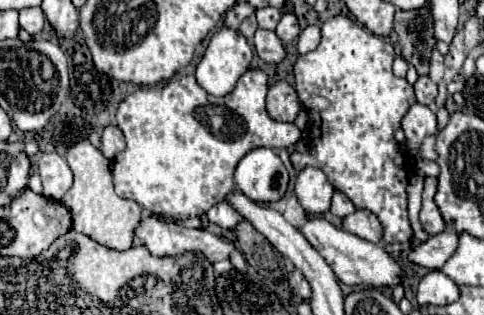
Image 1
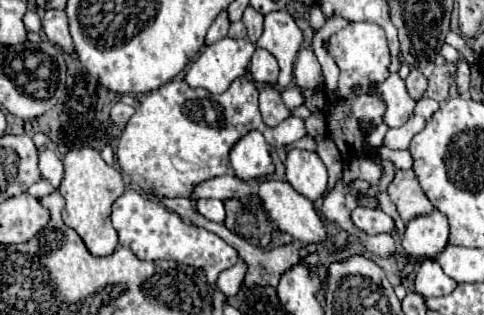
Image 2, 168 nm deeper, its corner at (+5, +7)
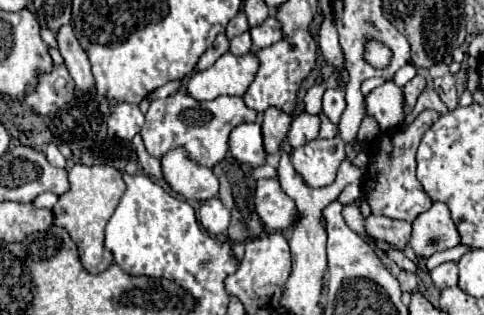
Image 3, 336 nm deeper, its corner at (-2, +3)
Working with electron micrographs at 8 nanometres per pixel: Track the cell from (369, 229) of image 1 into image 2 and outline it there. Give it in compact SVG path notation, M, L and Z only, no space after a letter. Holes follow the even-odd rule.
M357 207L351 213L351 221L357 229L361 229L367 235L375 235L375 233L389 233L395 223L393 219L383 213L381 209L369 209L369 207Z

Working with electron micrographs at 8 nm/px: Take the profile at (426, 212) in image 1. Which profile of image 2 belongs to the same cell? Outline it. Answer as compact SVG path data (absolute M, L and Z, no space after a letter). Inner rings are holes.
M413 169L397 171L397 175L391 181L387 193L389 193L391 201L397 205L397 211L401 215L403 223L409 223L415 217L433 213L433 205L425 197L425 193L423 193Z

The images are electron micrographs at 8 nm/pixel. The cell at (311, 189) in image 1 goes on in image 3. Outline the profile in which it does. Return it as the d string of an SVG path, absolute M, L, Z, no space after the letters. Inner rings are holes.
M336 135L334 139L314 139L304 147L294 149L290 159L310 187L326 187L334 183L344 157L344 141Z

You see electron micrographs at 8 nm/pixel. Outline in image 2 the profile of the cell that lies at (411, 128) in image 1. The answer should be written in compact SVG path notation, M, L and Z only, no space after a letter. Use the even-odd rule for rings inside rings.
M391 73L387 81L377 85L377 89L379 89L379 95L387 103L387 111L385 111L383 121L389 127L401 127L403 123L407 123L407 119L415 111L417 101L407 93L405 81L399 77L399 73Z

